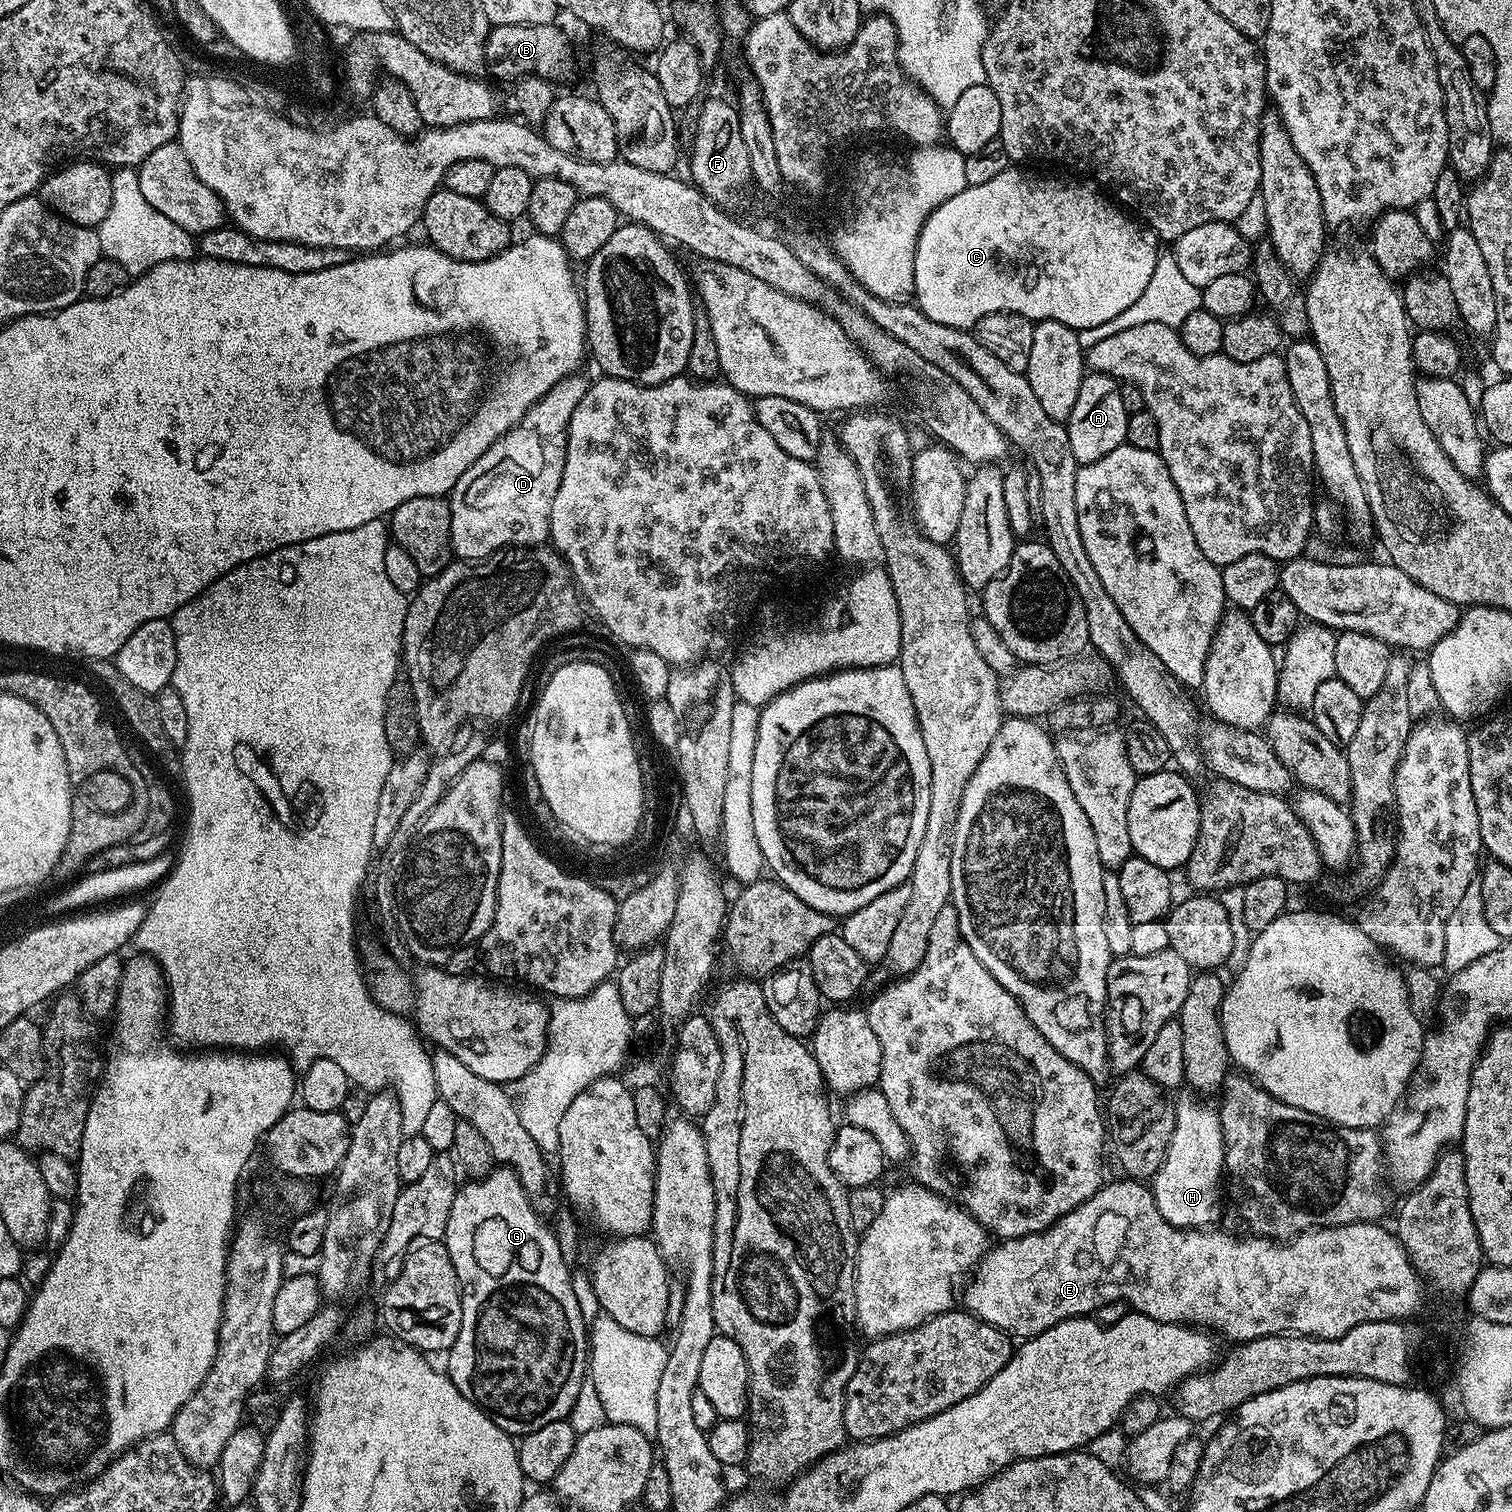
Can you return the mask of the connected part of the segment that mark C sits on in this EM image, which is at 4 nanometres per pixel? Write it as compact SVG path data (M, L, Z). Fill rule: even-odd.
M1010 166L1002 170L998 178L990 178L990 182L982 182L982 186L963 188L958 194L954 194L954 198L942 202L924 219L920 237L916 242L912 290L916 307L926 318L930 318L930 322L938 322L950 328L972 330L983 316L1007 314L1024 316L1033 322L1037 320L1062 322L1077 330L1098 327L1110 322L1118 314L1122 314L1127 307L1133 306L1134 302L1141 298L1142 292L1150 286L1152 278L1157 275L1156 244L1158 245L1158 237L1151 228L1141 226L1127 211L1117 207L1103 191L1097 190L1091 183L1088 183L1089 185L1079 184L1076 180L1059 180L1056 176L1031 176L1030 173L1023 172L1020 168L1023 167Z

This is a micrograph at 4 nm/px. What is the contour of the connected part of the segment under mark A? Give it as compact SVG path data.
M1100 372L1087 373L1079 386L1071 414L1066 421L1070 450L1077 465L1092 464L1126 442L1126 422L1129 414L1124 410L1118 382Z

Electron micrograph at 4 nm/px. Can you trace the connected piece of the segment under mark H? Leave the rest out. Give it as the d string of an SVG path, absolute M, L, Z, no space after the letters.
M1187 1094L1175 1101L1174 1134L1162 1166L1151 1177L1152 1197L1160 1213L1175 1228L1211 1227L1222 1214L1220 1182L1224 1180L1224 1134L1220 1113L1199 1095Z

